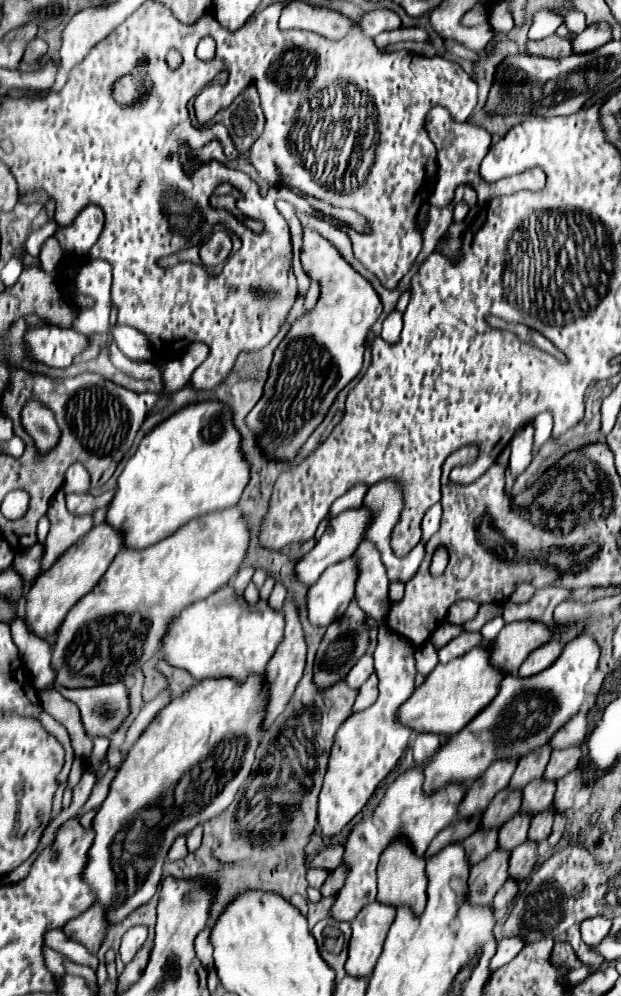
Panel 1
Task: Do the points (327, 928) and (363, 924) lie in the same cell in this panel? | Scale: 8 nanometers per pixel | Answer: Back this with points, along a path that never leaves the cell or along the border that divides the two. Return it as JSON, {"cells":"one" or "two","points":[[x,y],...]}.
{"cells":"two","points":[[347,974],[345,970],[345,964],[348,956],[349,942],[351,939],[350,923]]}

